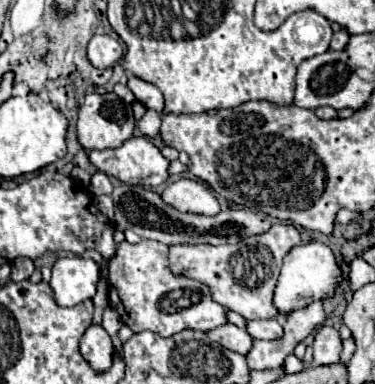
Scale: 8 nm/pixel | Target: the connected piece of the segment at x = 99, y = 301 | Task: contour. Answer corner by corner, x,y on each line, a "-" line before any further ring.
99,280
96,296
92,298
92,300
94,300
94,318
92,318
92,324
96,324
96,326
102,322
104,308
110,304
108,289
108,283
105,280

